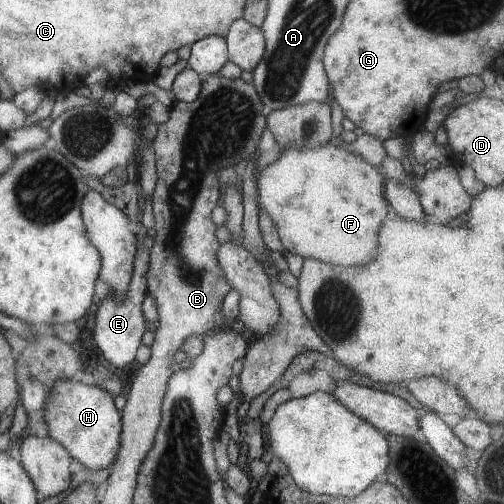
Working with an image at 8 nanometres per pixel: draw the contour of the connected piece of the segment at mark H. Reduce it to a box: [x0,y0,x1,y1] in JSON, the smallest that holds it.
[40,379,121,470]

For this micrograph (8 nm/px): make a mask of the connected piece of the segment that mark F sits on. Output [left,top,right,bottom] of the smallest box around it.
[255,140,392,266]

